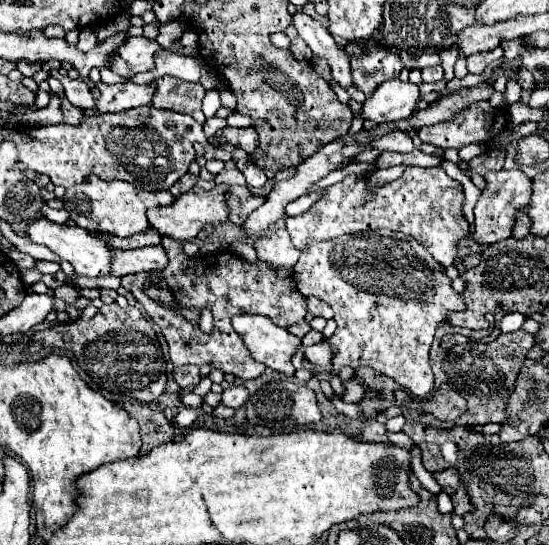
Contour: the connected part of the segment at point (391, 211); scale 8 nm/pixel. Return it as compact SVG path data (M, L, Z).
M412 167L412 175L400 177L382 189L376 195L366 191L366 177L350 175L344 181L328 187L324 197L310 207L300 217L286 217L286 229L292 235L296 249L306 249L308 241L330 241L342 235L370 231L370 229L392 229L412 235L420 245L424 245L430 255L442 265L454 265L458 257L460 241L468 235L468 223L462 215L464 191L462 185L448 177L442 167Z

